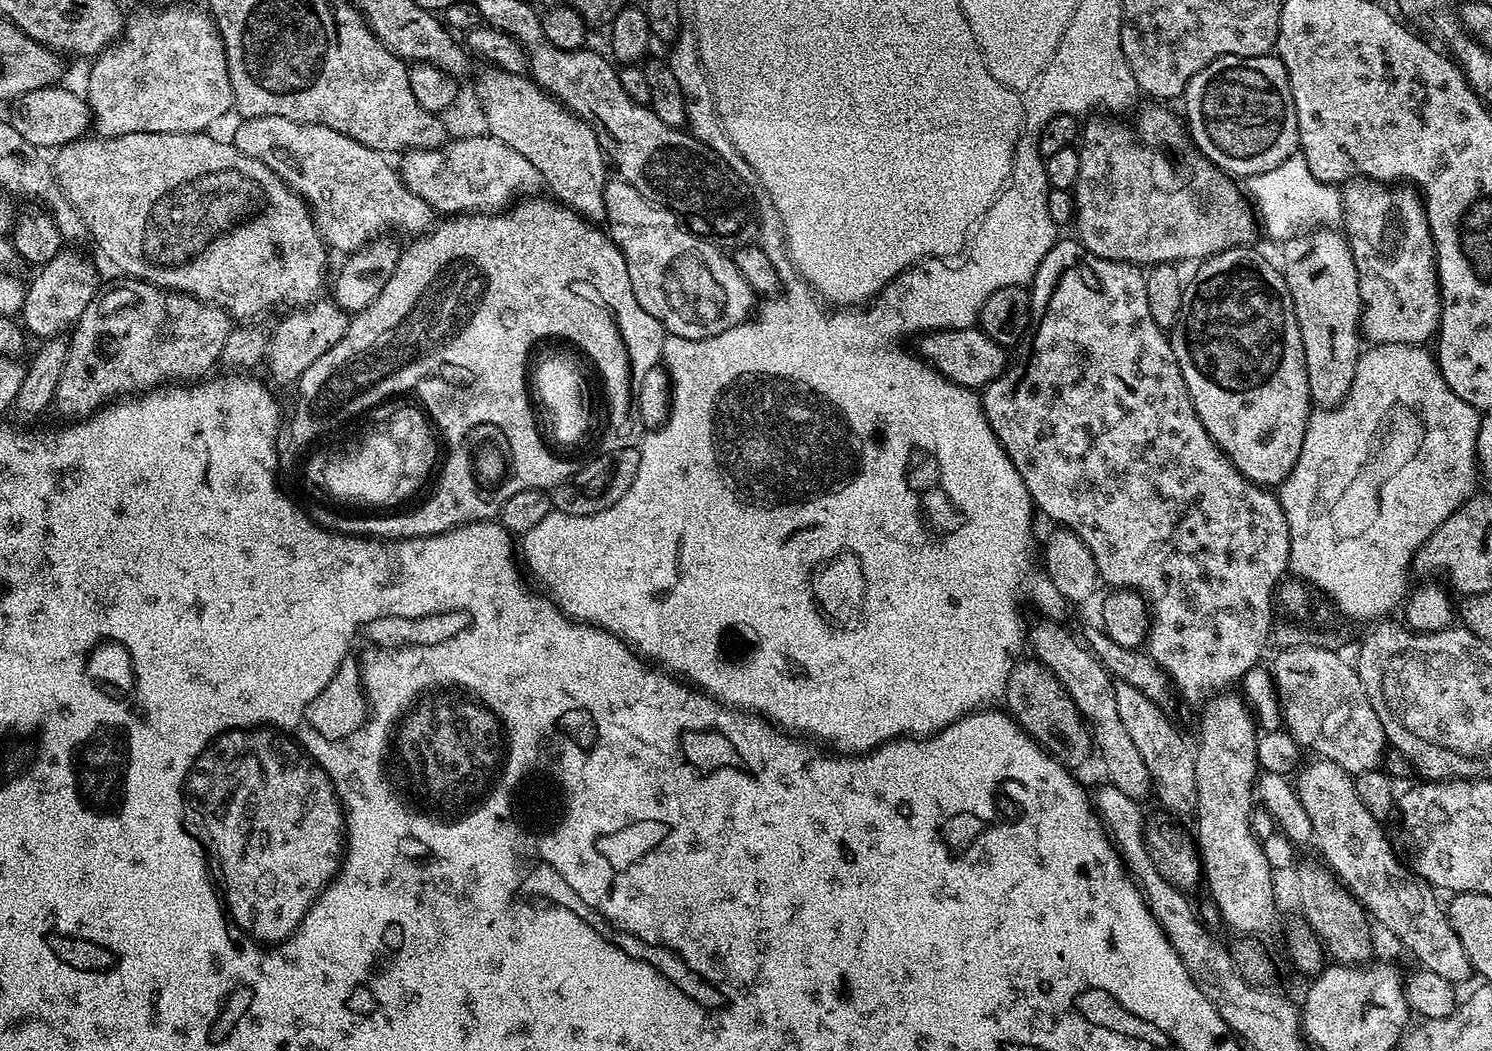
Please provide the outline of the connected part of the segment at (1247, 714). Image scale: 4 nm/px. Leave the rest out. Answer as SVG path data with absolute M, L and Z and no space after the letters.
M1216 694L1207 701L1208 713L1204 716L1204 729L1200 732L1200 745L1195 745L1196 761L1194 762L1194 782L1196 783L1196 810L1194 813L1194 821L1196 820L1196 830L1194 829L1194 839L1196 847L1199 849L1200 861L1203 864L1203 879L1208 884L1208 890L1212 894L1210 896L1211 903L1215 904L1216 911L1221 921L1225 920L1230 927L1237 933L1240 938L1251 938L1254 941L1269 942L1280 932L1280 914L1278 909L1275 892L1272 889L1272 874L1274 869L1270 866L1270 862L1266 862L1266 854L1264 853L1264 845L1254 834L1254 830L1250 826L1250 814L1254 807L1254 789L1258 779L1258 769L1260 763L1256 755L1258 754L1258 721L1251 708L1248 707L1243 695L1228 696L1232 694Z

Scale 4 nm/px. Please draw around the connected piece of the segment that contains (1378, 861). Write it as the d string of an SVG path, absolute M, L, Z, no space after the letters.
M1321 758L1314 761L1316 762L1308 765L1305 763L1299 769L1301 772L1298 778L1295 777L1294 787L1299 794L1299 801L1310 817L1315 845L1319 846L1327 867L1363 905L1371 919L1390 930L1410 950L1425 971L1441 975L1454 986L1461 986L1466 980L1473 979L1472 963L1466 957L1466 950L1449 922L1443 903L1440 904L1436 896L1437 891L1417 872L1409 867L1407 869L1400 862L1387 839L1385 825L1370 814L1370 810L1363 805L1362 798L1358 797L1355 777L1332 761Z

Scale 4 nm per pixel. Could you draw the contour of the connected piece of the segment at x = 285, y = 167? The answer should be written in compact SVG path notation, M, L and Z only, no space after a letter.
M267 116L241 119L239 123L236 133L230 136L230 143L242 154L262 162L291 192L297 192L302 197L312 213L320 237L333 253L357 252L371 240L388 234L384 232L401 232L407 238L415 238L433 227L432 208L404 185L399 171L388 165L389 157L385 153L370 150L370 146L362 146L362 142L354 142L352 138L346 138L326 126L290 122L290 118Z

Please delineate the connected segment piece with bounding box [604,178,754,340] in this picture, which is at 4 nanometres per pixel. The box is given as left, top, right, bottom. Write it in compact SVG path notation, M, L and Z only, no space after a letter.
M612 178L605 183L604 201L606 202L606 224L612 227L610 239L626 262L626 274L630 274L630 286L638 306L646 310L664 328L665 333L687 340L705 340L722 334L734 326L743 324L754 312L752 287L742 278L735 259L723 247L713 241L695 236L687 226L678 219L676 213L669 212L652 204L634 186L625 180Z

